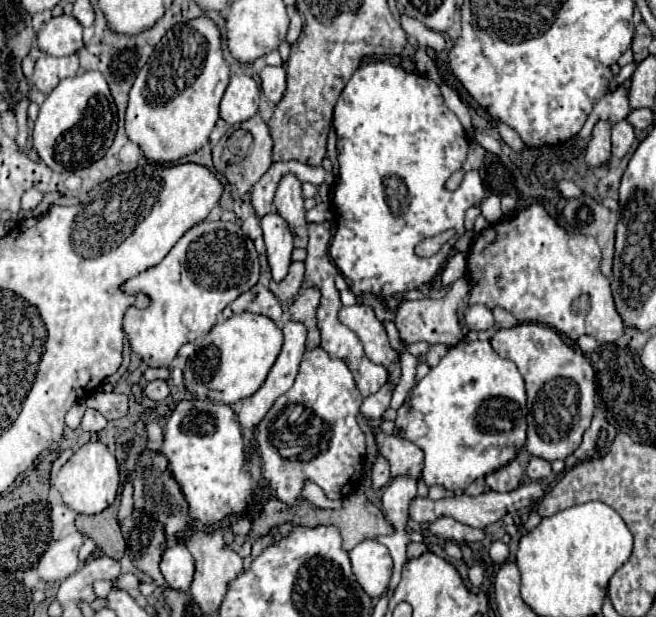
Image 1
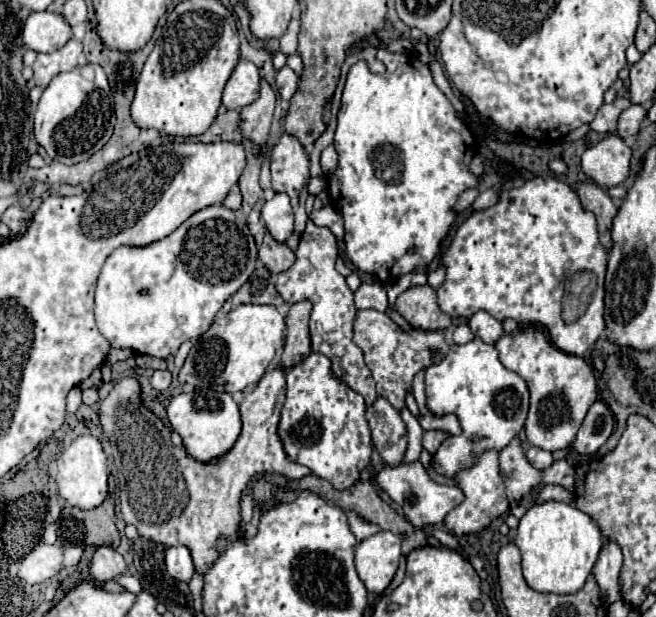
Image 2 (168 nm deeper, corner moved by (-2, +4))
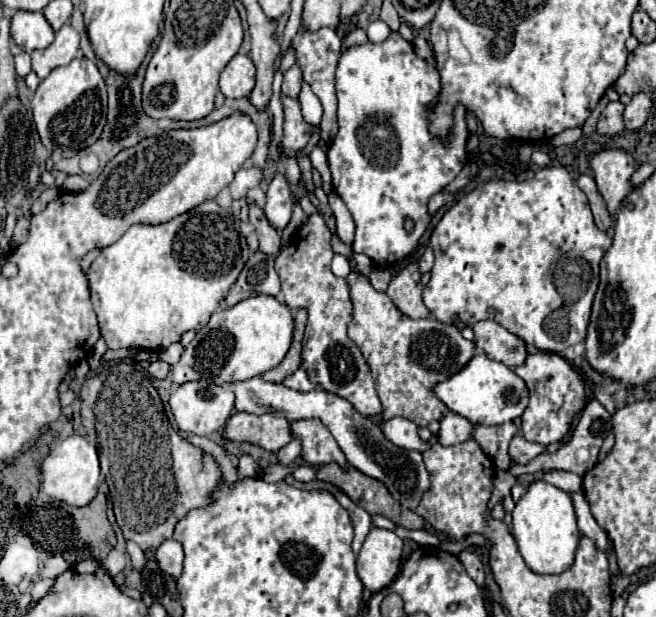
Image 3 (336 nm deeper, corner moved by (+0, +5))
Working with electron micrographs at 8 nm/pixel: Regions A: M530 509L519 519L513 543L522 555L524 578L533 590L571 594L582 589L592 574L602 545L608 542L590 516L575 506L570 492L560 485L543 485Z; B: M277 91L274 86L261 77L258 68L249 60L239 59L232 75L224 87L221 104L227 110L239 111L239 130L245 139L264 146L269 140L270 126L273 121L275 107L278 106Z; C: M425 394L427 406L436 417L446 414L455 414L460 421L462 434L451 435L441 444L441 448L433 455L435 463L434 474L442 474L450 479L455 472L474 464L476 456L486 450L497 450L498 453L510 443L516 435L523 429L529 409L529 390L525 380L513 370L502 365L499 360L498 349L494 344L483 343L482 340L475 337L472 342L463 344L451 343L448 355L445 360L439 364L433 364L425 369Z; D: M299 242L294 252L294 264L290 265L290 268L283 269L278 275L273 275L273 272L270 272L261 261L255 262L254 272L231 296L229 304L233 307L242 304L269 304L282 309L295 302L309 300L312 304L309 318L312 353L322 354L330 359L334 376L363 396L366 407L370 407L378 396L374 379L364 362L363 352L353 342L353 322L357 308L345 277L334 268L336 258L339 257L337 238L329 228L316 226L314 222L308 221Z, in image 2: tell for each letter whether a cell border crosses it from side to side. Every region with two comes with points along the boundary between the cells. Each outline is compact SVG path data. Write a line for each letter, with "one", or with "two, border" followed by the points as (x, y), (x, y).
A: two, border (534, 502), (546, 499), (572, 502)
B: two, border (261, 77), (258, 96), (239, 111)
C: one
D: two, border (275, 275), (274, 287), (285, 305)

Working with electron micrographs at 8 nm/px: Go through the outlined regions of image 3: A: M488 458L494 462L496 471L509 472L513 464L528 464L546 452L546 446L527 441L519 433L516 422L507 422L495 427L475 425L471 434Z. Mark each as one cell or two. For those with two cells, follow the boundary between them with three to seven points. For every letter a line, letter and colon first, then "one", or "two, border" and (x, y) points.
A: two, border (518, 432), (509, 441), (508, 445), (509, 456), (514, 462)

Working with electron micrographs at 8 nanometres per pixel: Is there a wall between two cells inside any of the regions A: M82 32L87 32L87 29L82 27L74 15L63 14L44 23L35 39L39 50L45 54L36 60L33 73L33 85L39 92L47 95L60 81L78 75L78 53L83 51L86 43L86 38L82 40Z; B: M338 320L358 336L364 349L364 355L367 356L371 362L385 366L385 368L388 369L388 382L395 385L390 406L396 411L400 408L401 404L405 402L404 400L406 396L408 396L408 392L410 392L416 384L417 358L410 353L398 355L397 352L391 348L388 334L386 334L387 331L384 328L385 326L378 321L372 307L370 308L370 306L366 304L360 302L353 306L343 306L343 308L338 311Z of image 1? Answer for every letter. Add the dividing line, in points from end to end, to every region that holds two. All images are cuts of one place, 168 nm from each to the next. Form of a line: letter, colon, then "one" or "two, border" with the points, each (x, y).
A: two, border (77, 54), (72, 53), (62, 56), (45, 55)
B: two, border (399, 355), (400, 374), (395, 384)

